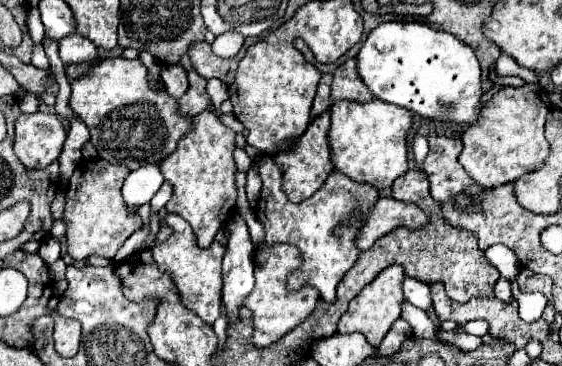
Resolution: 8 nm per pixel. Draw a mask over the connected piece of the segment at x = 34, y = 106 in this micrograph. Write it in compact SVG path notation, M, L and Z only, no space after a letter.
M25 93L19 97L19 107L22 113L30 114L38 111L39 100L36 95Z

